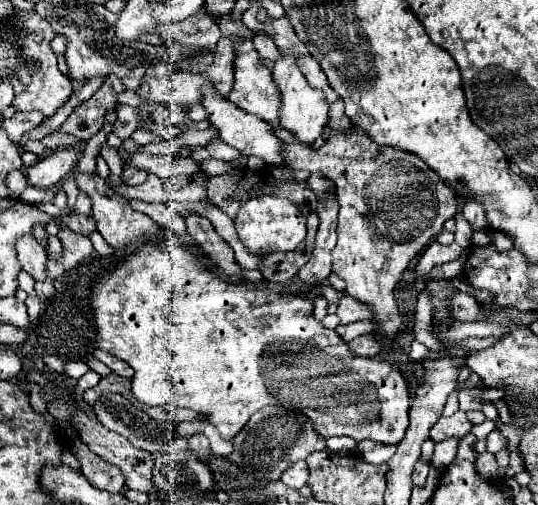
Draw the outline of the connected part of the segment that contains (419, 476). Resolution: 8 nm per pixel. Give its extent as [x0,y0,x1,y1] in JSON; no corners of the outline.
[412,462,428,488]

